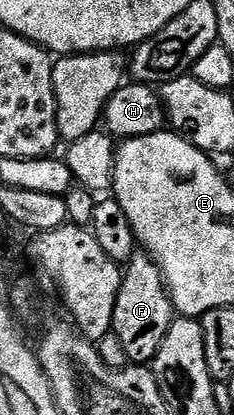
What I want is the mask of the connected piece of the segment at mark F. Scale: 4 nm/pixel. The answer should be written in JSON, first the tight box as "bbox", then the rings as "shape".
{"bbox":[112,257,175,364],"shape":[[[134,257],[124,271],[112,328],[112,333],[119,336],[129,361],[133,364],[152,363],[175,317],[173,300],[157,263],[148,257],[141,257]]]}

